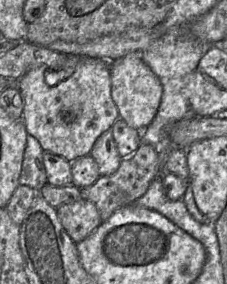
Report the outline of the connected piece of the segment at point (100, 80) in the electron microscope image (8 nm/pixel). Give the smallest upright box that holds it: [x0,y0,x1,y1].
[16,57,120,163]

